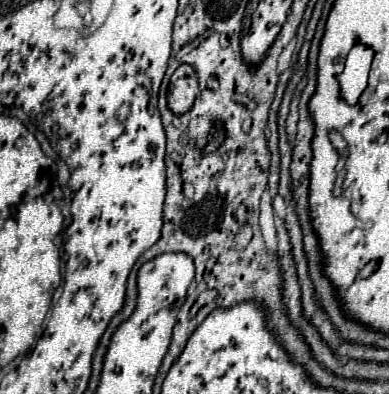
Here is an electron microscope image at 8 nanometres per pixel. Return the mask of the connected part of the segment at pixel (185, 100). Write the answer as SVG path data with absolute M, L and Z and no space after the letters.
M181 64L171 80L169 86L169 94L167 94L167 102L169 108L175 114L185 114L191 110L193 100L199 92L199 84L197 84L197 74L189 64Z

